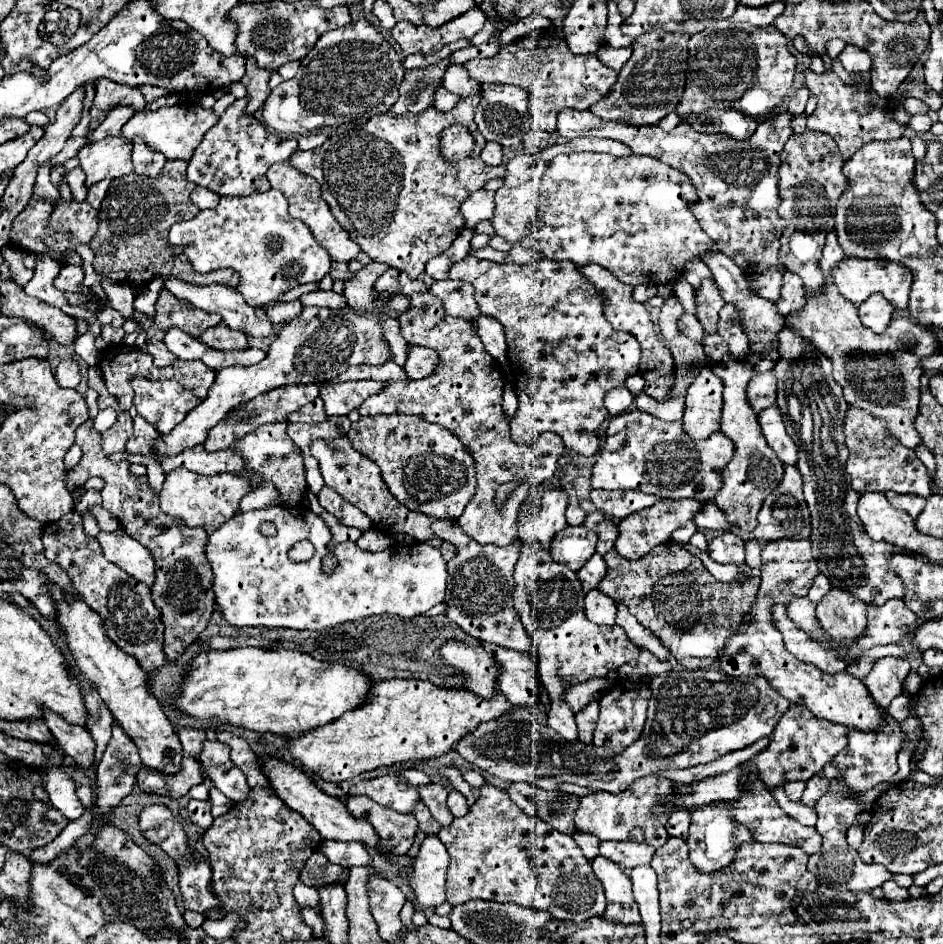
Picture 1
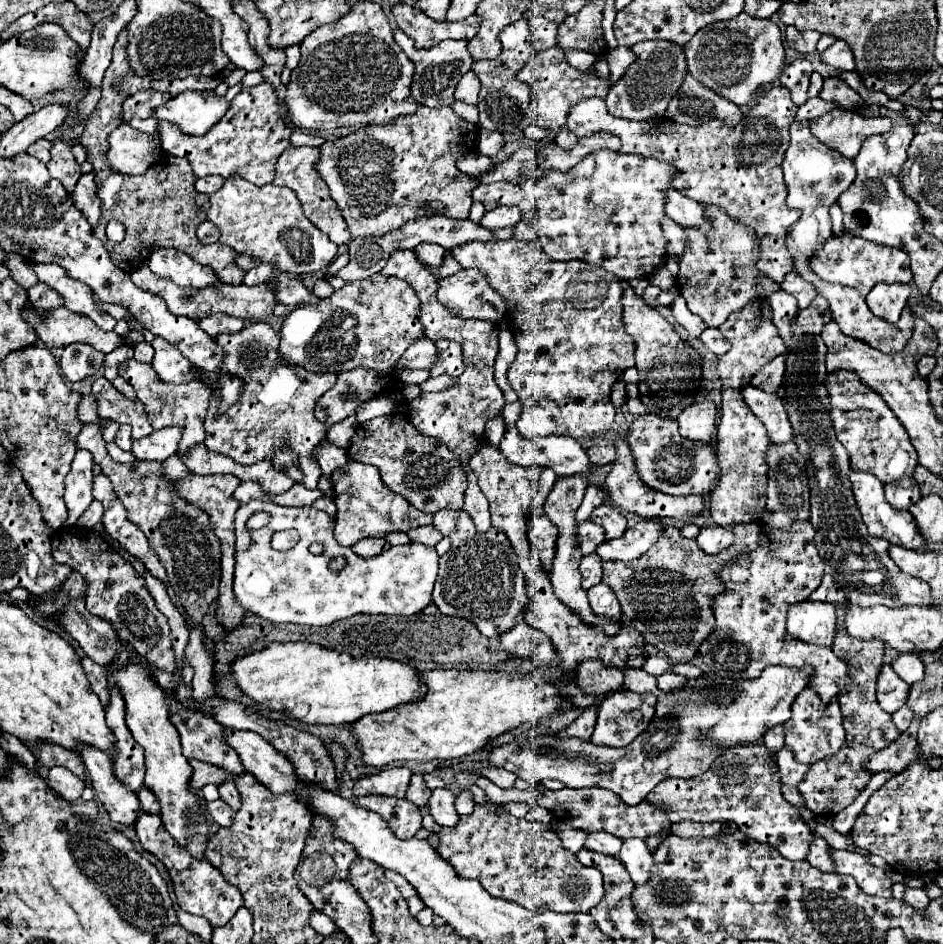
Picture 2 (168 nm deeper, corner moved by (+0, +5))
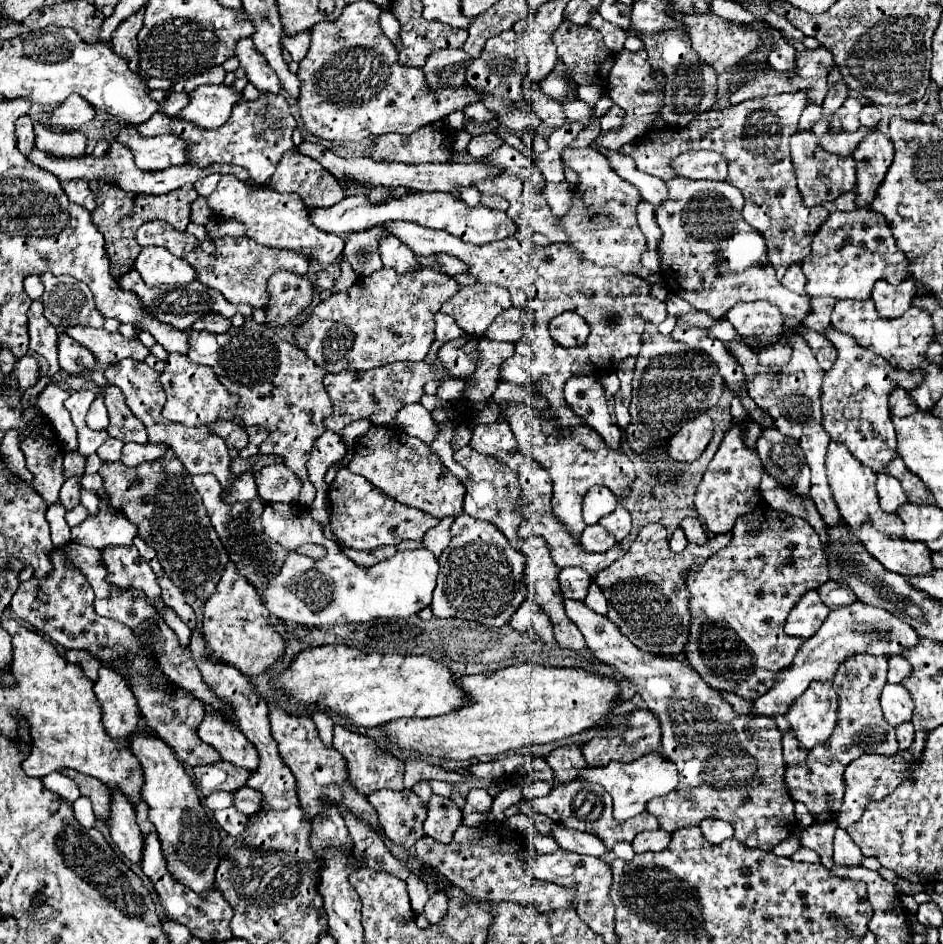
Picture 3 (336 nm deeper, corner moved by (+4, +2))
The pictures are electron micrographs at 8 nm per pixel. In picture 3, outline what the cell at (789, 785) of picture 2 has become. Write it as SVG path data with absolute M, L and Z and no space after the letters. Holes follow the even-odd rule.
M793 732L785 734L785 736L783 736L783 760L785 760L785 764L803 762L805 756L807 756L807 752L797 746L797 740L795 740Z

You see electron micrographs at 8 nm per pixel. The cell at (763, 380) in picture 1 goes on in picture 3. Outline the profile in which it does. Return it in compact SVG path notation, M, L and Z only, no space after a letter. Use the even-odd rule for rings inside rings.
M777 342L759 354L759 364L769 368L783 368L789 362L789 358L791 358L791 348L787 344Z

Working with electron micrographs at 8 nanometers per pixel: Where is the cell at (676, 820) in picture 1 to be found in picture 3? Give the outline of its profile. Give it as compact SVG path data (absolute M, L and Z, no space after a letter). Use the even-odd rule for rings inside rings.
M705 820L705 838L713 844L719 844L733 836L733 826L723 820Z

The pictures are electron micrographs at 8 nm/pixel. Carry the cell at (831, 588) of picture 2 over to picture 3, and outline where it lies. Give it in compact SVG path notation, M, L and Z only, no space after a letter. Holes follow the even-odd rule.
M833 580L825 582L823 586L819 586L817 592L819 592L821 600L823 600L831 610L835 610L835 608L839 608L839 606L849 606L849 604L853 604L853 602L857 600L857 596L853 594L851 588L841 586L839 582L833 582Z

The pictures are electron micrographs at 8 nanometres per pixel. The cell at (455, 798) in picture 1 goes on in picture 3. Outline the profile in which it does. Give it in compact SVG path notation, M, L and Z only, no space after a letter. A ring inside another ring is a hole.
M475 788L467 794L465 798L465 806L463 806L463 816L471 814L471 812L485 812L489 810L493 804L493 798L487 794L487 790L483 788Z

